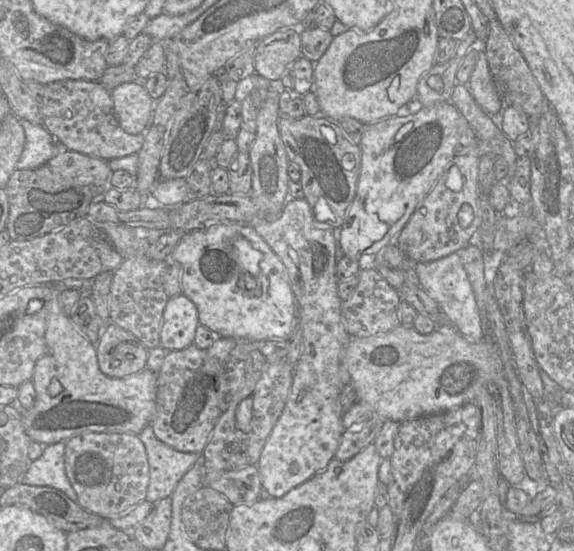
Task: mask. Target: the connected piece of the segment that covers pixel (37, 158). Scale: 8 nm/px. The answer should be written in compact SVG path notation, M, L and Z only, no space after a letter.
M19 119L25 132L25 145L16 170L36 169L59 155L64 149L43 127Z

